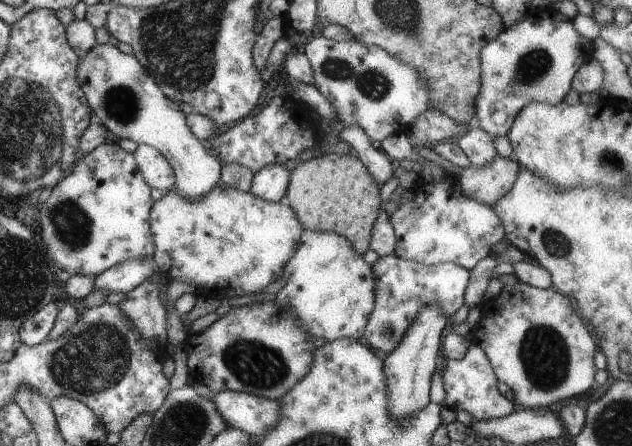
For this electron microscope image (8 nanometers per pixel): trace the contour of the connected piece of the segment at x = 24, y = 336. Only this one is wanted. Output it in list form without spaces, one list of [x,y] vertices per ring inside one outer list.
[[[53,301],[28,315],[18,329],[20,343],[33,347],[45,340],[57,313],[59,311]]]

